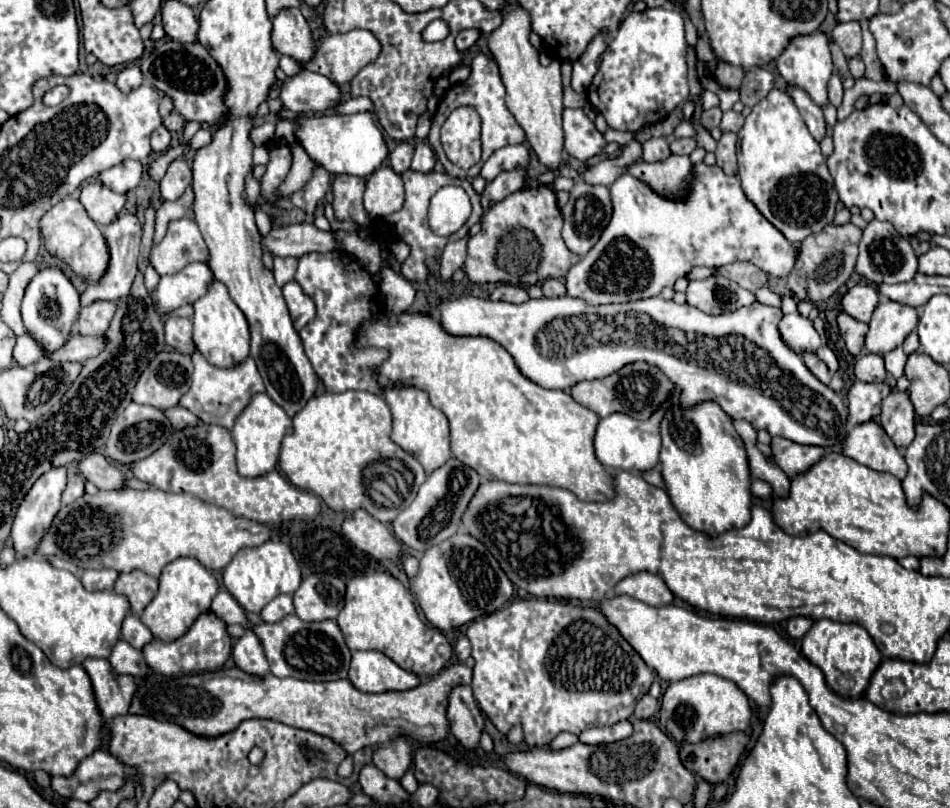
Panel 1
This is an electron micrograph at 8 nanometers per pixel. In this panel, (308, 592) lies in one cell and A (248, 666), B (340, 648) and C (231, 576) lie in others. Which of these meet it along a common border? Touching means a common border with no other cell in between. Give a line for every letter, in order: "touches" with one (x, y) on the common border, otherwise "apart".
A: apart
B: touches (313, 621)
C: touches (298, 587)

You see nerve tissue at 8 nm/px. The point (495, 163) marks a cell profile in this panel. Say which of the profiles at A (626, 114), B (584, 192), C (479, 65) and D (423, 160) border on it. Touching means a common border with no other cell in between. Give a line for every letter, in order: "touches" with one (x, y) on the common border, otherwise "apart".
A: apart
B: apart
C: touches (495, 150)
D: apart

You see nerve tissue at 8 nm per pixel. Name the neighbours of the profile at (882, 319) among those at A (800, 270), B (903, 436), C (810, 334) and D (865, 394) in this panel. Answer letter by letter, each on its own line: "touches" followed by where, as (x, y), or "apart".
A: apart
B: apart
C: apart
D: apart

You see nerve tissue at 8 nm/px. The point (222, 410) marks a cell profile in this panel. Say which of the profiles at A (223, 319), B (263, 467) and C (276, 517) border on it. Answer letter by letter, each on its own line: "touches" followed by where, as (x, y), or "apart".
A: touches (220, 366)
B: touches (245, 407)
C: touches (217, 425)

